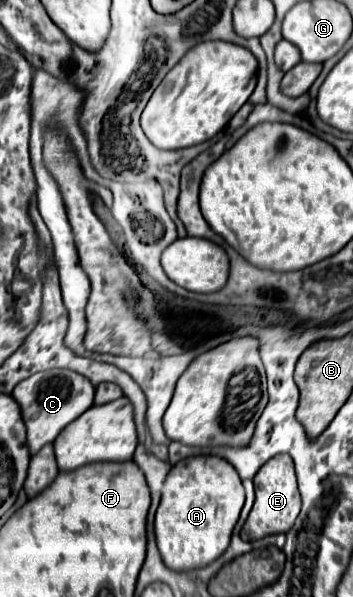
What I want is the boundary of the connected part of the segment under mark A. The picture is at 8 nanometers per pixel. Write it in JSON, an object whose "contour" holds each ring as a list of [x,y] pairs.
{"contour":[[[191,456],[177,462],[165,482],[155,514],[159,552],[171,570],[195,570],[227,550],[233,526],[245,502],[245,488],[235,468],[219,456]]]}

